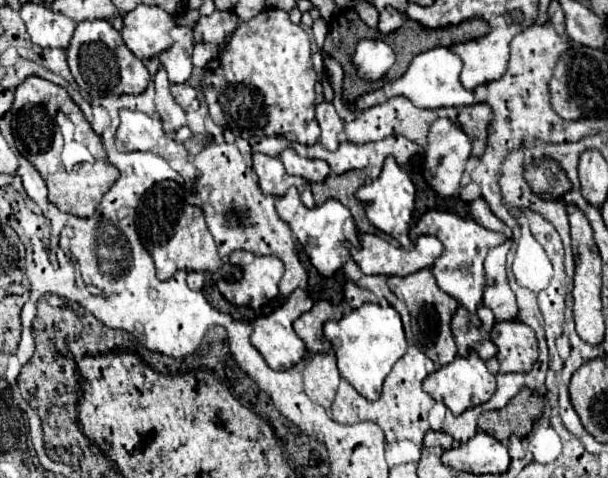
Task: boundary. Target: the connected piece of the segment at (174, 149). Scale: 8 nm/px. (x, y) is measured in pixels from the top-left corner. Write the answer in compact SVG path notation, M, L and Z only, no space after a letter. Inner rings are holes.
M119 110L119 116L121 116L121 124L115 138L119 152L133 152L133 150L153 152L165 158L171 164L171 168L185 178L187 186L193 188L197 180L197 170L187 160L185 146L173 142L163 132L161 120L133 110Z

